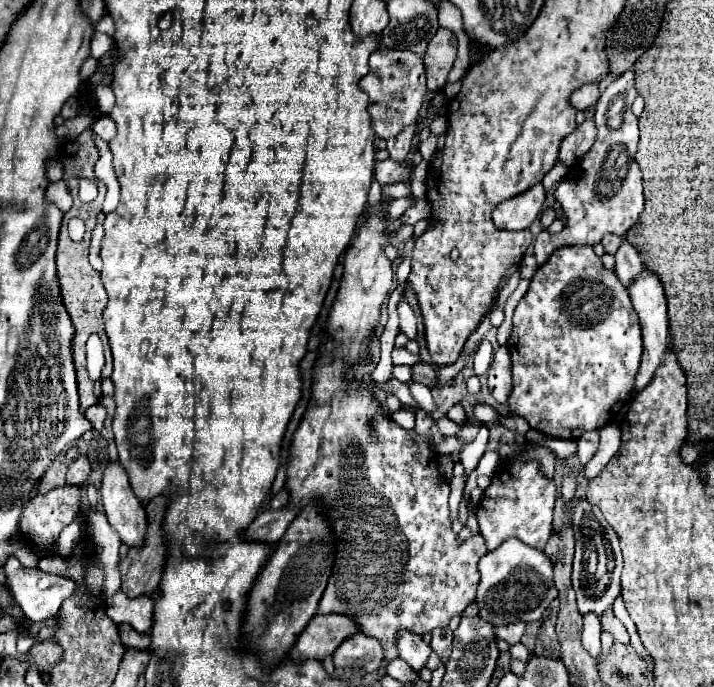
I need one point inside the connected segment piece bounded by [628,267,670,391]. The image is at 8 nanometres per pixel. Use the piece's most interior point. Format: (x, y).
(647, 295)

